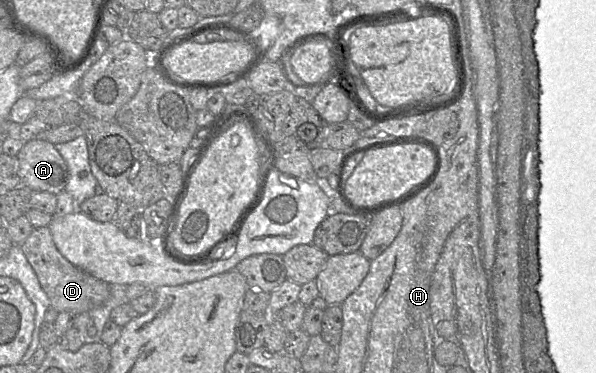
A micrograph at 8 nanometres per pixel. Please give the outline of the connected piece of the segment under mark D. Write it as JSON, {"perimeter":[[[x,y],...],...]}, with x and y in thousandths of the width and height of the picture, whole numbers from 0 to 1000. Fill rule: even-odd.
{"perimeter":[[[81,609],[57,614],[34,660],[81,794],[84,820],[94,834],[131,845],[171,818],[181,802],[185,764],[117,705],[94,665]]]}

